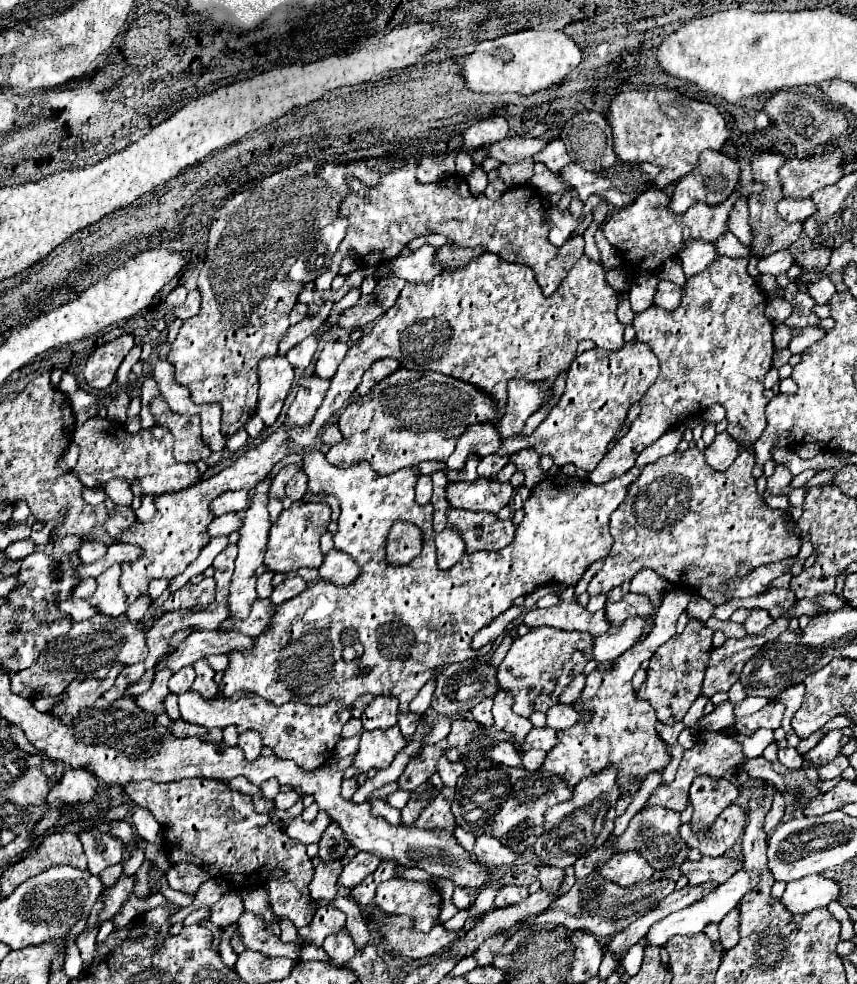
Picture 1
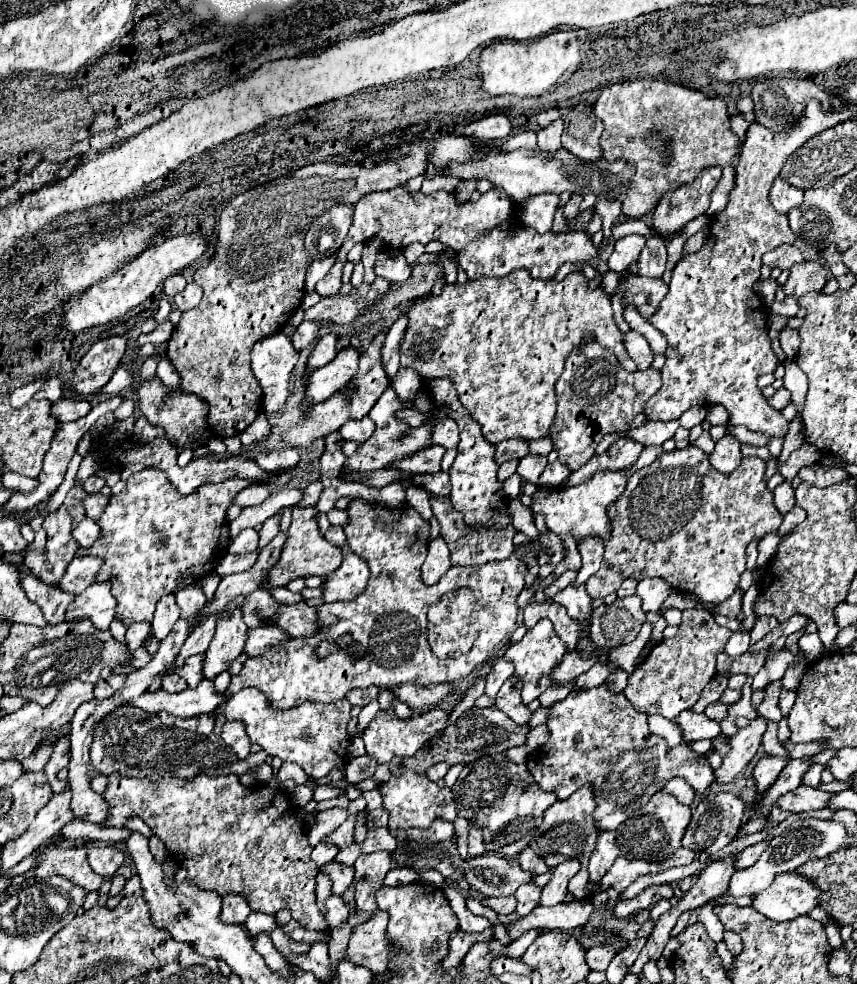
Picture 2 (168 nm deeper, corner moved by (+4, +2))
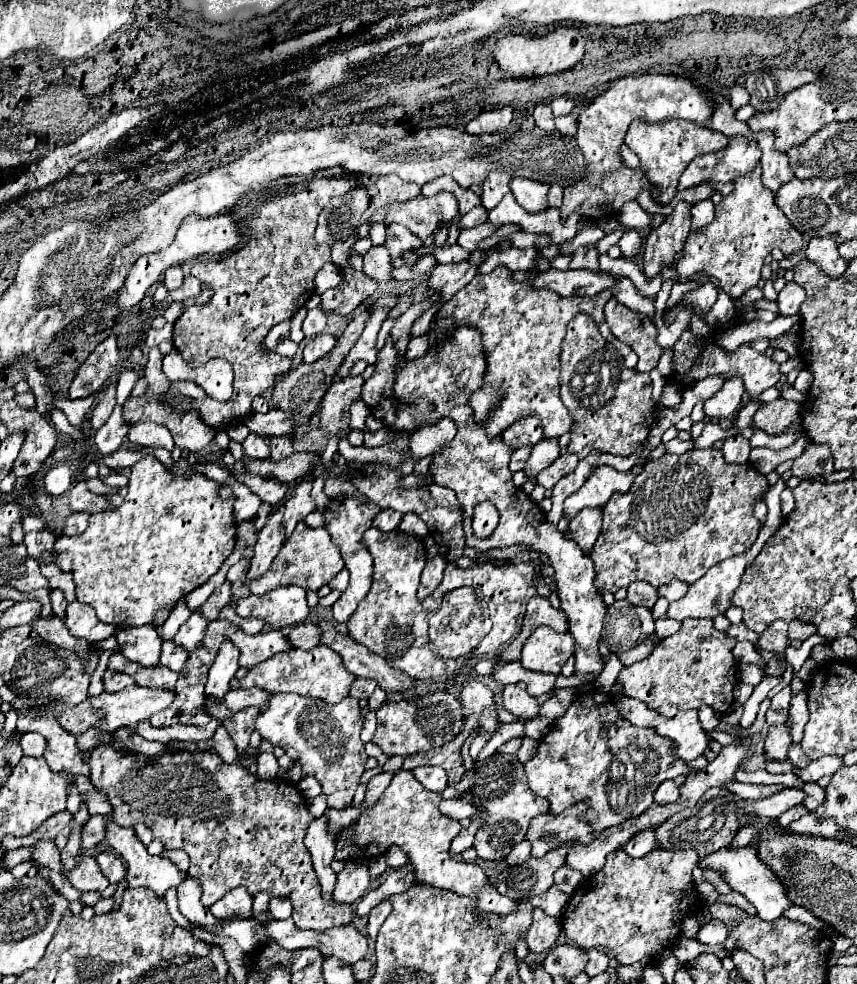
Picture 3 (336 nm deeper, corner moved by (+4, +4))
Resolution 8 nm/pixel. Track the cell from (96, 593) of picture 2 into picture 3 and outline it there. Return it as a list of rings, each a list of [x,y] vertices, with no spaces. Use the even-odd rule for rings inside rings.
[[[77,600],[67,604],[65,624],[67,624],[67,628],[69,628],[69,632],[73,636],[87,638],[89,642],[105,640],[115,632],[115,626],[99,622],[99,618],[95,616],[95,610],[91,606],[87,606],[87,604],[77,602]]]

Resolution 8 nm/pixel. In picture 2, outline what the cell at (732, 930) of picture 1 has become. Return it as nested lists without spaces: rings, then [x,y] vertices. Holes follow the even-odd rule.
[[[725,932],[725,940],[723,940],[725,944],[727,944],[727,948],[737,956],[737,954],[741,954],[741,950],[743,950],[743,944],[741,944],[741,938],[739,938],[739,934],[735,934],[735,932]]]

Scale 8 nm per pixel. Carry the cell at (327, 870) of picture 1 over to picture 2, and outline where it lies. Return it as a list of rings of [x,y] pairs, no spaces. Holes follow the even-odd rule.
[[[329,862],[323,866],[323,872],[327,872],[327,876],[333,880],[333,894],[343,896],[343,892],[353,884],[353,868],[337,864],[337,862]]]

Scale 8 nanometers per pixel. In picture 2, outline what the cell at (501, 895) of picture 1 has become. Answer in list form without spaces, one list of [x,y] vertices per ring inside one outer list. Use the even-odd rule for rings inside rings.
[[[521,884],[519,890],[515,892],[517,898],[517,914],[519,916],[527,916],[533,912],[533,908],[539,906],[539,898],[541,898],[541,888],[537,884]]]

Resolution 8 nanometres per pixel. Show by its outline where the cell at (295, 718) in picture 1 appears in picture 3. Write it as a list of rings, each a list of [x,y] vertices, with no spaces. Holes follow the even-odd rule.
[[[271,694],[267,706],[261,708],[255,718],[255,732],[261,734],[261,740],[281,746],[291,760],[301,764],[303,774],[315,776],[321,782],[331,808],[347,808],[351,806],[355,788],[359,786],[359,776],[363,774],[363,764],[367,760],[365,744],[359,740],[363,724],[359,712],[359,700],[351,696],[331,706],[323,700],[299,694]]]

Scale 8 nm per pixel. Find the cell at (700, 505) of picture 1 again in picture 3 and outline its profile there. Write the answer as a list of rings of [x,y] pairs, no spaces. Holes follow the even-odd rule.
[[[707,448],[707,450],[691,450],[691,452],[685,452],[681,456],[667,452],[659,460],[649,460],[647,466],[643,468],[643,472],[631,484],[629,492],[625,492],[625,494],[619,494],[619,492],[613,494],[609,498],[609,502],[605,504],[605,508],[603,508],[603,528],[601,528],[601,536],[599,536],[599,540],[595,544],[595,550],[591,554],[591,558],[595,562],[595,588],[601,594],[605,594],[605,592],[617,592],[619,588],[627,588],[633,580],[645,580],[645,582],[649,582],[655,588],[661,586],[663,582],[673,580],[673,578],[677,578],[681,582],[687,582],[687,584],[699,580],[713,564],[723,562],[723,560],[727,560],[731,556],[737,556],[737,554],[745,552],[755,542],[757,530],[759,530],[759,520],[753,516],[753,508],[755,508],[757,500],[763,500],[767,496],[769,488],[771,486],[769,486],[767,478],[763,474],[759,474],[751,462],[745,462],[745,464],[727,464],[723,460],[721,450],[711,450],[711,448]]]

